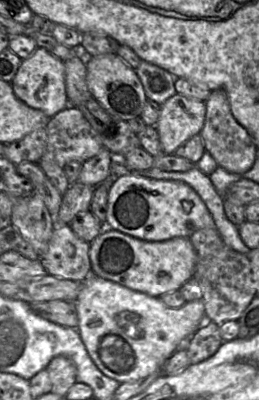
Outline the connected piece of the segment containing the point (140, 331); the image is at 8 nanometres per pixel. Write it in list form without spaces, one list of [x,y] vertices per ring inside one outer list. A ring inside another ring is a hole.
[[[90,274],[82,283],[75,300],[78,315],[77,331],[94,364],[107,377],[120,384],[145,378],[164,369],[164,364],[175,352],[179,343],[194,334],[206,321],[205,307],[201,300],[186,302],[180,309],[166,307],[159,298],[133,291],[122,285]]]

